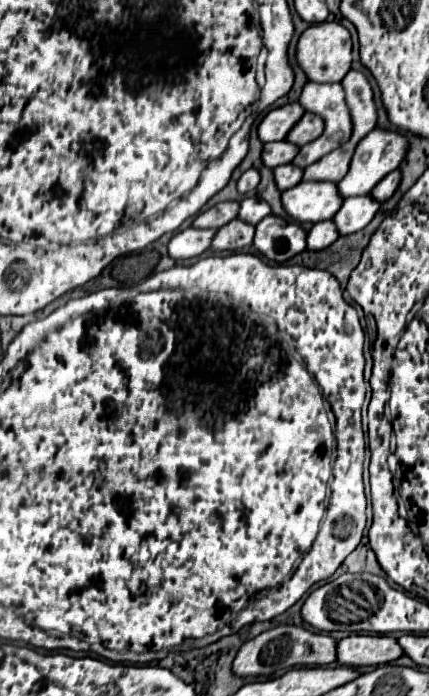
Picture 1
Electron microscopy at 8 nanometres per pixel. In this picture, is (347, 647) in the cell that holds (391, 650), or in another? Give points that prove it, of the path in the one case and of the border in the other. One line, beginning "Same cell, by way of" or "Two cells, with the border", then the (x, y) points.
Same cell, by way of (367, 656)

